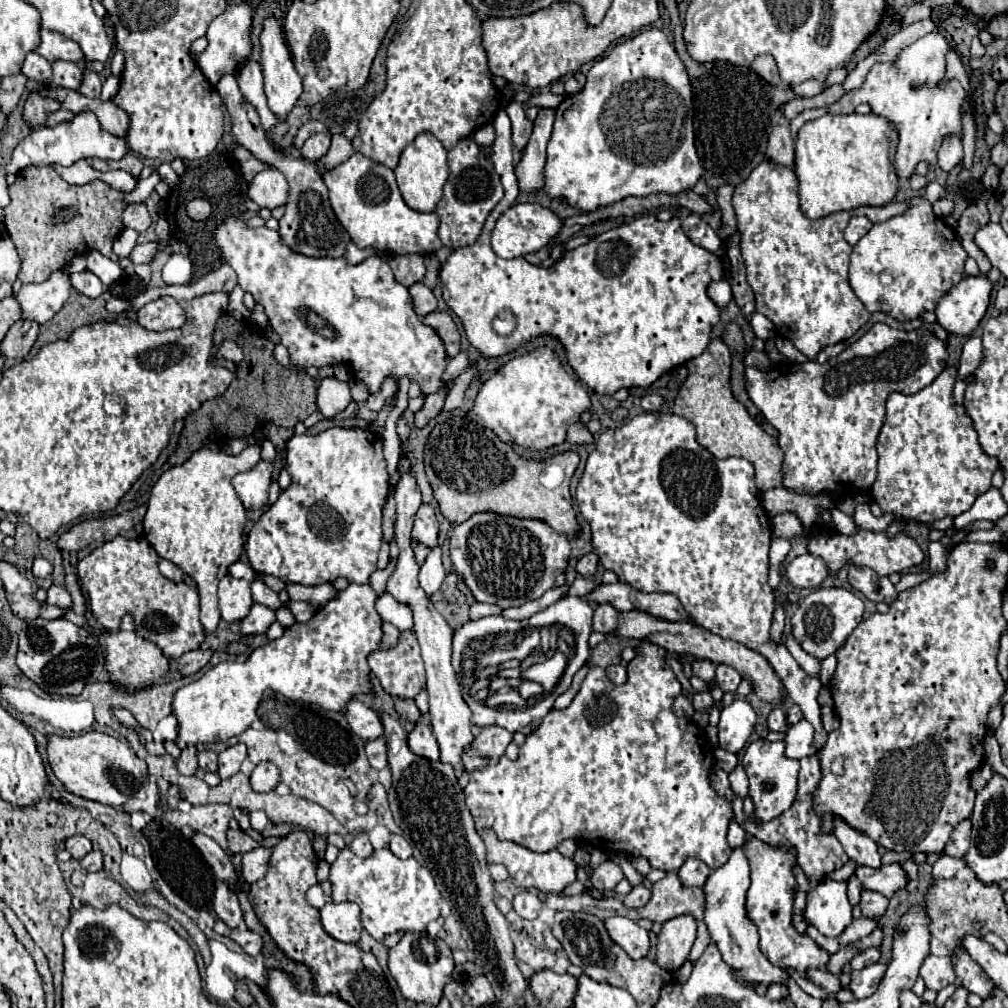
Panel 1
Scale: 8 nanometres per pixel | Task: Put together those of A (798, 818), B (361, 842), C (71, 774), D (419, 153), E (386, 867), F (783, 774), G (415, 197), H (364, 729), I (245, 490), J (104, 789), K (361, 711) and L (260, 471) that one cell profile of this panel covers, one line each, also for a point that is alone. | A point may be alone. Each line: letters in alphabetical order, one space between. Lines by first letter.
A
B
C J
D G
E
F
H K
I L

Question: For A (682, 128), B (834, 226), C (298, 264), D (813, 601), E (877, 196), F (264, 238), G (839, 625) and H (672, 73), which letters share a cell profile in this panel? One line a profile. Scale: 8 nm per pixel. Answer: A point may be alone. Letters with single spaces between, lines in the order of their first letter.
A H
B
C F
D G
E

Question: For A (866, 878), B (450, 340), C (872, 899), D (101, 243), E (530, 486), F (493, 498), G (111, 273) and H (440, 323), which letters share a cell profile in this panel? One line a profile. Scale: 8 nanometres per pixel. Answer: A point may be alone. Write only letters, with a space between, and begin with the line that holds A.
A
B H
C
D
E F
G

